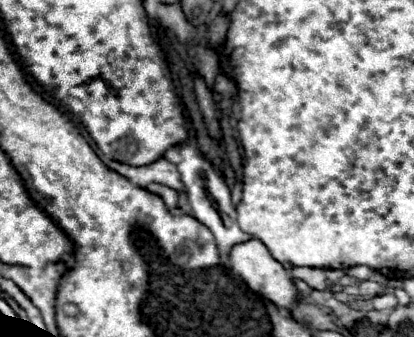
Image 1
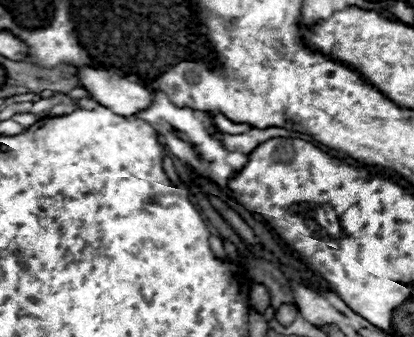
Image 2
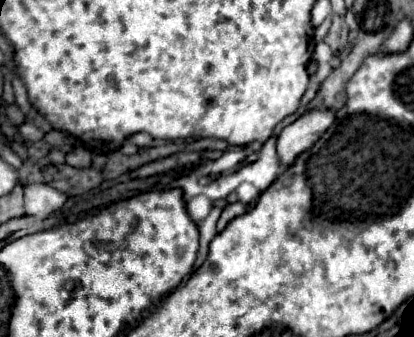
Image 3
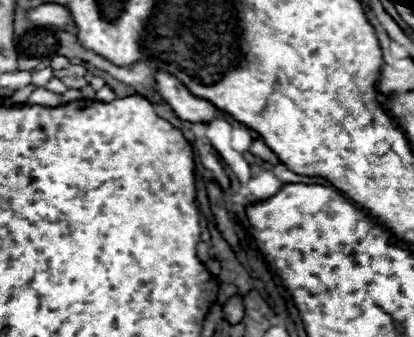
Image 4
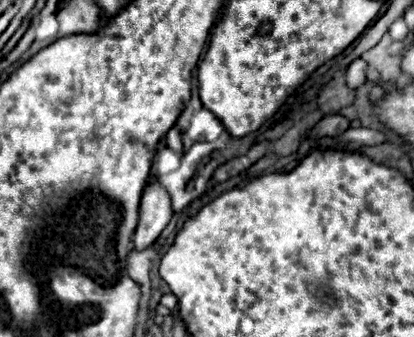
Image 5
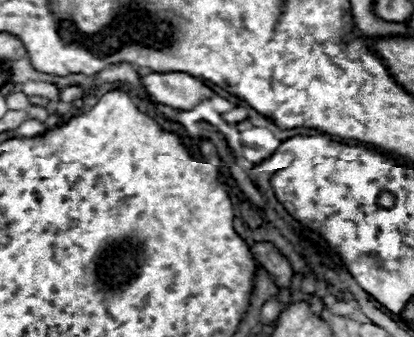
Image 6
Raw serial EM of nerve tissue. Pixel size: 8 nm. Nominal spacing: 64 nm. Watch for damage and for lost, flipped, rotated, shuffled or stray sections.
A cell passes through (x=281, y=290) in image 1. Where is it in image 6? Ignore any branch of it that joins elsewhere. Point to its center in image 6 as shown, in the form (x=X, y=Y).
(x=183, y=91)

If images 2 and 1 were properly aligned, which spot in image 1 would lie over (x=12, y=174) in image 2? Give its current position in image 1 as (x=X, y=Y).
(x=397, y=243)

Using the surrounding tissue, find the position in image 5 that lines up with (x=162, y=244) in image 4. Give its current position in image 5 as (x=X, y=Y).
(x=292, y=209)

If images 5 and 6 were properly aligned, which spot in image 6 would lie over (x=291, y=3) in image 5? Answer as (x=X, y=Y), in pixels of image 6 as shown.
(x=408, y=229)

